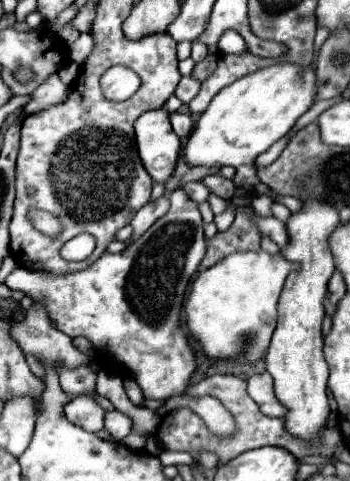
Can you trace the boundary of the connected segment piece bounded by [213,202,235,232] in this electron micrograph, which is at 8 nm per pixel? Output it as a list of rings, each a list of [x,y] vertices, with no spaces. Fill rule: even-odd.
[[[229,202],[229,204],[231,204],[231,206],[229,206],[229,210],[227,210],[227,212],[221,212],[221,214],[217,214],[217,216],[215,216],[215,220],[213,220],[219,232],[227,230],[227,228],[231,226],[233,218],[235,218],[235,204],[233,204],[233,202]]]

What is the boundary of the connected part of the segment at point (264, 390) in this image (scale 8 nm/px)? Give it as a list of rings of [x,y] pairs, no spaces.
[[[267,372],[253,374],[249,380],[249,396],[259,404],[261,412],[271,418],[281,418],[285,414],[285,408],[277,404],[277,398],[273,396],[273,378]]]

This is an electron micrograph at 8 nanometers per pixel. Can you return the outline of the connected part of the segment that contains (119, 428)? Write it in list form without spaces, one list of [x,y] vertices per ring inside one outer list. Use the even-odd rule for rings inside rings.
[[[117,410],[106,412],[104,427],[109,431],[116,442],[120,442],[130,433],[131,426],[131,420],[127,415]]]

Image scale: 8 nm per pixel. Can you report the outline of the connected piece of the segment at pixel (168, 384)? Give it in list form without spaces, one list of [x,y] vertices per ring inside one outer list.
[[[179,188],[171,194],[169,212],[159,218],[141,238],[131,242],[119,254],[103,254],[91,268],[73,272],[69,276],[37,276],[35,272],[25,272],[25,268],[13,270],[5,286],[11,290],[21,290],[29,294],[35,302],[43,302],[51,320],[57,320],[57,328],[71,336],[85,336],[99,352],[99,358],[105,366],[113,366],[131,374],[139,384],[145,398],[167,400],[177,394],[185,394],[191,384],[191,376],[197,368],[197,356],[191,348],[185,332],[179,326],[179,308],[183,308],[179,298],[185,298],[191,276],[197,272],[205,256],[205,236],[203,220],[197,210],[197,204],[185,196]]]

